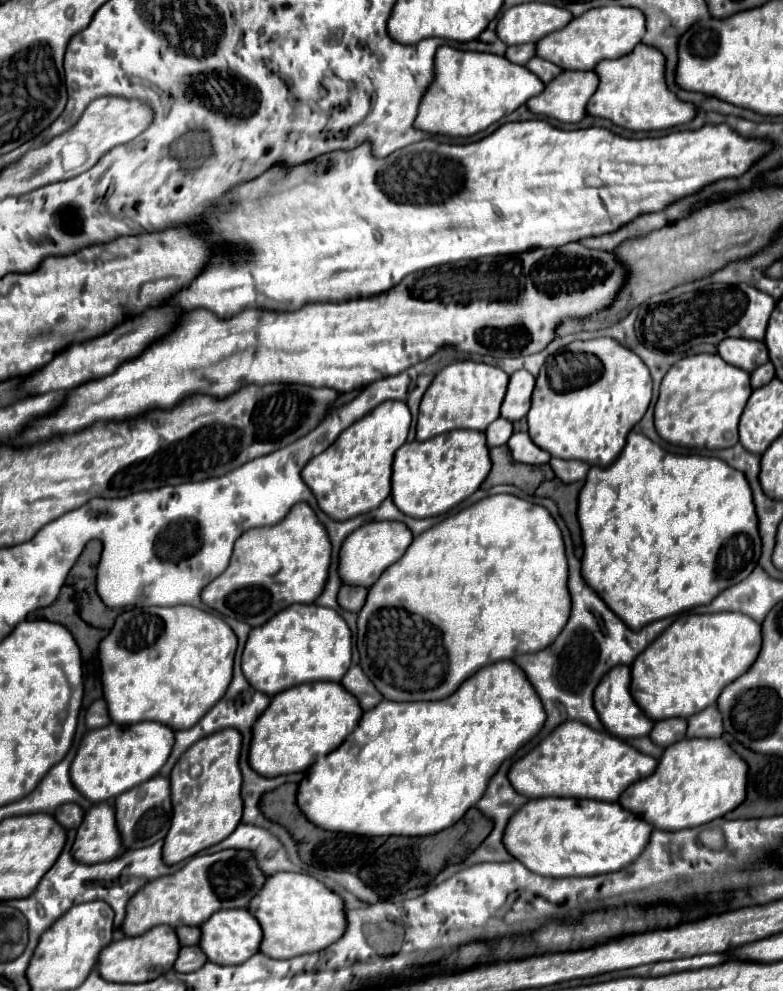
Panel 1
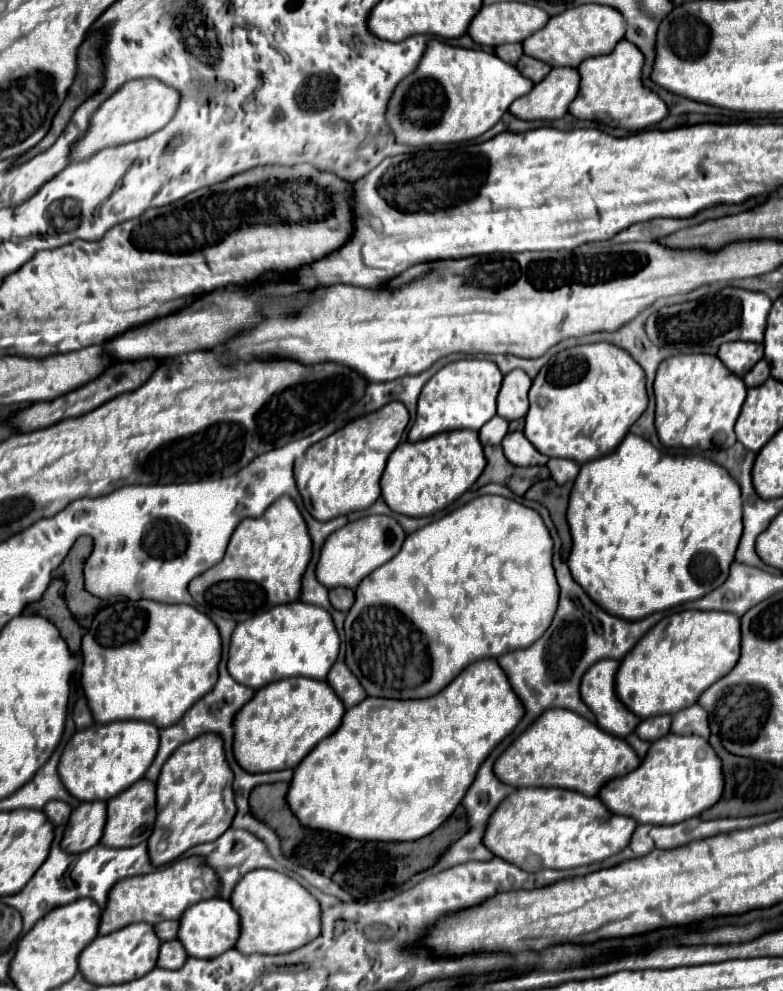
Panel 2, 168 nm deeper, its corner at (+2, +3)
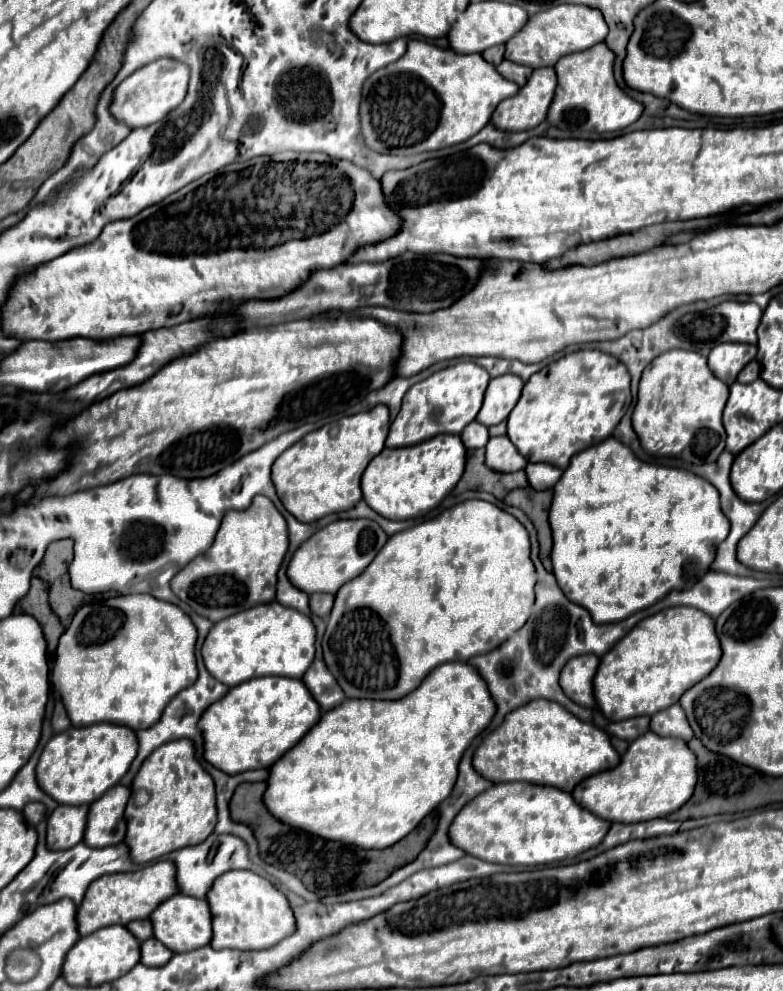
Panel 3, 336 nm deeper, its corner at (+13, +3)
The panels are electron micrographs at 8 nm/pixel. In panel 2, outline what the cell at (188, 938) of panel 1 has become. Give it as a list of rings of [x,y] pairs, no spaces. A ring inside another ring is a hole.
[[[164,921],[160,925],[154,925],[156,935],[162,941],[170,941],[170,939],[178,939],[178,921]]]

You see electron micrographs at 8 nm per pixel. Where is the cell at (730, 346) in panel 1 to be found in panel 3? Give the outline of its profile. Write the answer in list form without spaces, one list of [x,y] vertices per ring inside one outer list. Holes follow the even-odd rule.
[[[721,343],[709,353],[709,369],[723,383],[731,385],[737,379],[737,373],[753,361],[757,355],[757,345],[747,343]]]

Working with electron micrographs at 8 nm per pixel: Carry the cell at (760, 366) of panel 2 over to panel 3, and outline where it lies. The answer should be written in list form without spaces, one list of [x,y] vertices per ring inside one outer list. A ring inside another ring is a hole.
[[[751,361],[749,365],[745,365],[745,367],[743,367],[743,371],[739,373],[737,381],[739,381],[739,383],[751,383],[751,381],[755,381],[755,379],[759,377],[759,373],[761,373],[759,363],[757,363],[757,361]]]

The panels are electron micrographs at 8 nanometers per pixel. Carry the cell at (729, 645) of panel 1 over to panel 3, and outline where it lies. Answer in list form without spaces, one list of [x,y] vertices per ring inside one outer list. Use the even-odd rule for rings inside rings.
[[[669,607],[639,621],[605,657],[601,657],[593,679],[597,709],[609,721],[623,721],[675,705],[679,697],[703,677],[707,677],[721,659],[721,645],[715,635],[715,623],[709,615],[693,607]]]

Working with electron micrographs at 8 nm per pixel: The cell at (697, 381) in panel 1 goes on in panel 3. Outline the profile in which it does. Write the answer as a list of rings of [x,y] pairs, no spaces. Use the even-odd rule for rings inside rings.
[[[671,349],[655,357],[639,381],[637,405],[633,409],[633,431],[645,453],[653,457],[687,457],[709,463],[725,449],[725,429],[721,413],[729,397],[729,387],[707,367],[707,357],[685,349]]]

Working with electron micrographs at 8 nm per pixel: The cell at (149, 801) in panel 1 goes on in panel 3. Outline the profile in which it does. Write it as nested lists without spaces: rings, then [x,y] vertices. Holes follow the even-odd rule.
[[[115,785],[93,801],[89,805],[89,815],[87,815],[87,827],[85,827],[85,837],[83,843],[89,847],[109,847],[117,845],[125,837],[125,819],[123,811],[129,801],[129,787]]]

